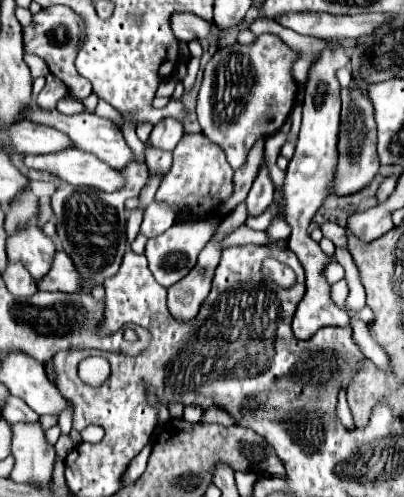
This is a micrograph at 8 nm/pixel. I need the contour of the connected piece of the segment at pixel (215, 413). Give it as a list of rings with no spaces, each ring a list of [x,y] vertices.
[[[211,405],[207,411],[205,411],[205,417],[203,417],[202,423],[217,423],[228,427],[234,424],[233,417],[229,417],[229,413],[225,413],[225,409],[219,409],[217,405]]]

